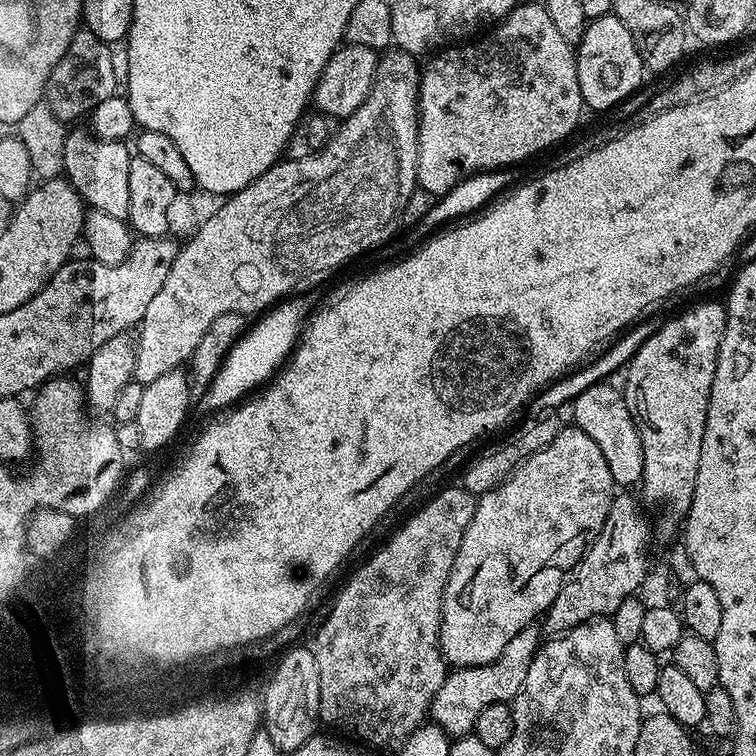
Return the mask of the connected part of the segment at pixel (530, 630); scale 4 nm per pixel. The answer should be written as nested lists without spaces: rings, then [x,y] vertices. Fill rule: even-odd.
[[[530,623],[518,634],[514,634],[506,650],[502,650],[502,654],[494,662],[449,671],[438,694],[434,694],[432,699],[431,723],[439,724],[448,737],[459,738],[472,732],[474,722],[478,722],[478,714],[482,714],[486,706],[515,700],[522,690],[522,682],[526,682],[530,662],[536,657],[536,650],[542,643],[542,637],[536,627],[535,623]]]

